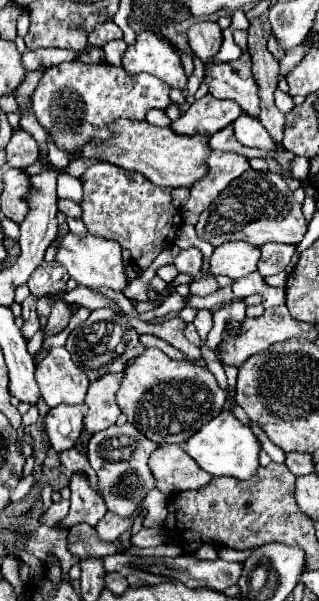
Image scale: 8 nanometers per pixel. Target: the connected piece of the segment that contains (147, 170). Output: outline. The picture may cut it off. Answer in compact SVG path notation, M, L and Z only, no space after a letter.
M119 119L113 123L113 139L109 143L89 143L81 151L83 159L97 157L105 159L117 167L139 171L143 173L151 183L159 187L187 187L191 189L199 179L203 179L209 173L207 157L211 155L209 137L211 135L179 135L169 127L155 127L147 121L131 121L131 119Z

